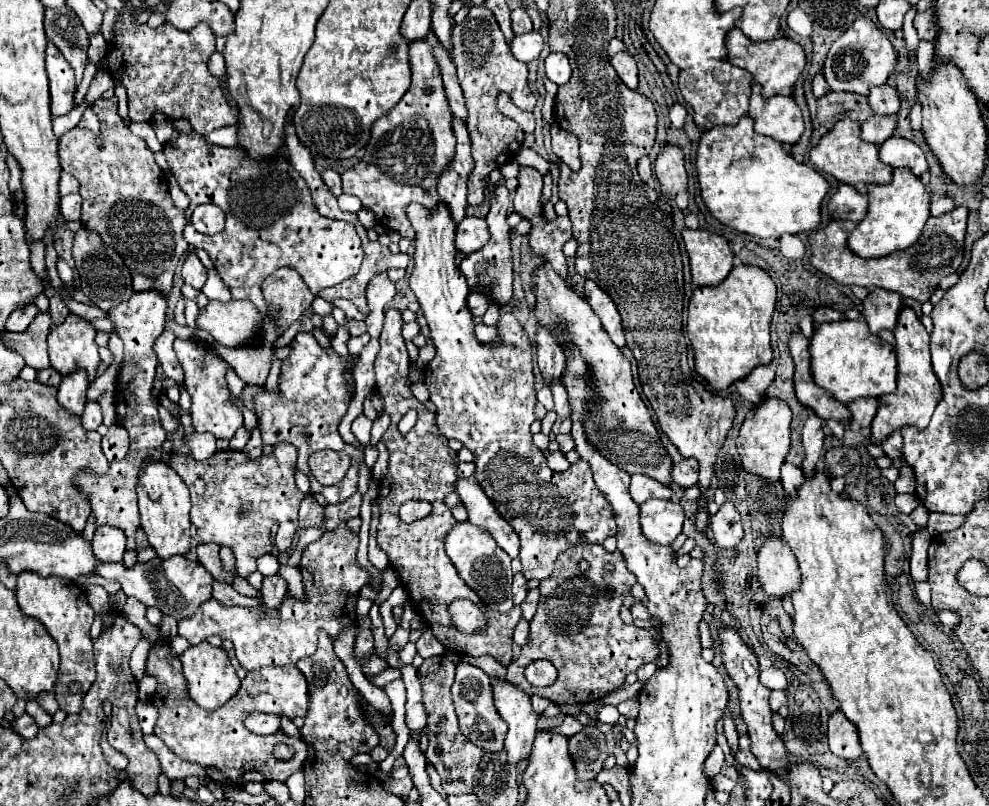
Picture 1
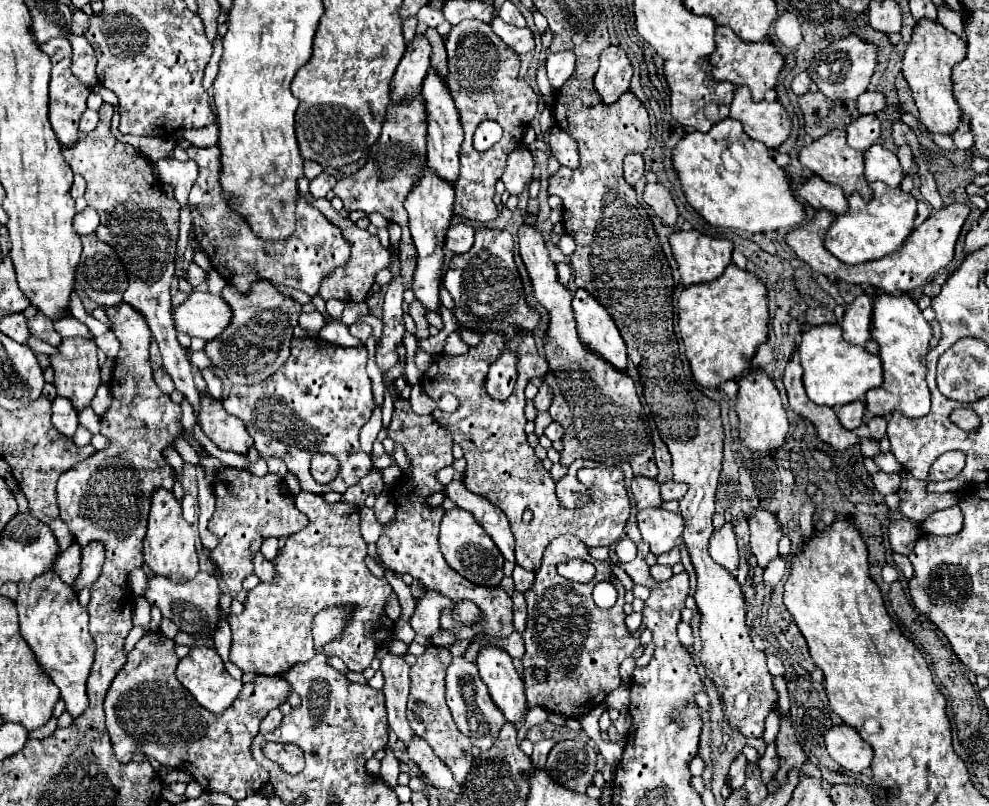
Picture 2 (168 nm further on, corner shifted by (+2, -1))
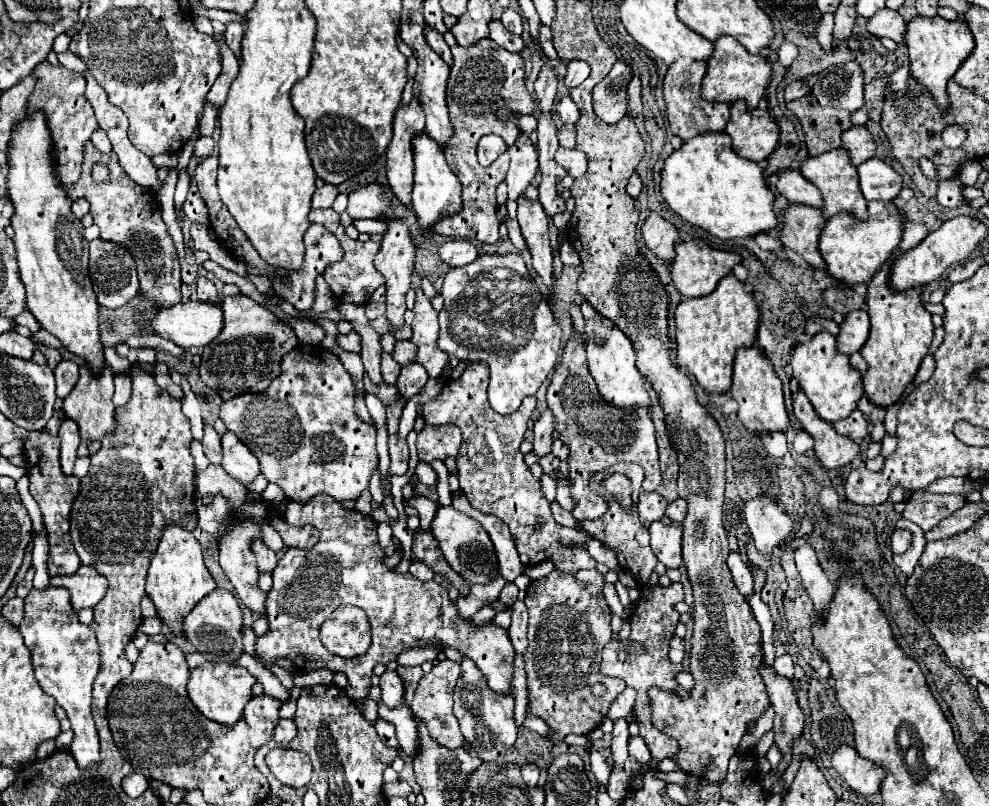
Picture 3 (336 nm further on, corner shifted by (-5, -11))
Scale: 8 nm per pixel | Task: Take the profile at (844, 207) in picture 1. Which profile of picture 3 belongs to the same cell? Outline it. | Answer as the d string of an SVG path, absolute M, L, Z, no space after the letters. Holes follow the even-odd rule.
M779 170L777 190L791 204L809 204L813 208L823 208L823 196L815 184L805 180L799 170Z

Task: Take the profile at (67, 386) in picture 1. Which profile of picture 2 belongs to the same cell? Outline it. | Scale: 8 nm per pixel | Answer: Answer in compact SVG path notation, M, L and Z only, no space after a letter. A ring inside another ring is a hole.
M56 398L52 402L52 424L66 438L72 438L78 428L78 414L64 398Z

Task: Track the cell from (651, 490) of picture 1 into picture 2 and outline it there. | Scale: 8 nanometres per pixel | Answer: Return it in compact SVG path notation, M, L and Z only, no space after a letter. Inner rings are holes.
M636 476L632 480L632 494L634 494L634 500L636 500L636 506L638 510L644 510L644 508L658 508L662 504L662 498L660 498L660 484L652 478L644 478L644 476Z

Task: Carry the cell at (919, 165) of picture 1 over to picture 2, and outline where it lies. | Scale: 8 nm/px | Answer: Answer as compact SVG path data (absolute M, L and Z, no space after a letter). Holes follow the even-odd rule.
M880 144L870 146L870 150L864 152L864 178L870 184L882 180L888 186L900 186L904 176L898 156Z

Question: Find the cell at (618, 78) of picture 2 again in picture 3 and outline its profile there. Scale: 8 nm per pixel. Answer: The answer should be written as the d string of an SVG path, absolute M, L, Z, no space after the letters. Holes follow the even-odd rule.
M617 60L613 70L609 72L609 76L605 76L605 80L601 80L593 88L593 110L603 122L613 124L625 116L625 112L627 112L627 84L631 82L631 78L633 78L631 66L625 64L623 60ZM621 68L625 68L625 76L623 76ZM607 106L609 106L609 114L605 112Z

